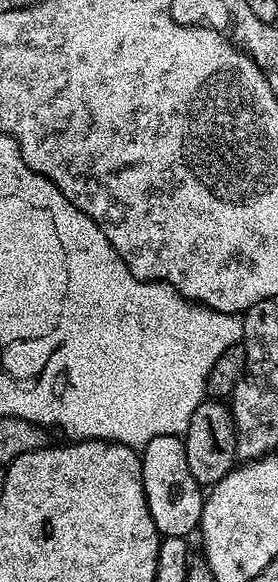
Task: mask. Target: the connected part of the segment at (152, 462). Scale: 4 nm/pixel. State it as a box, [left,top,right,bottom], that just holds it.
[142,435,205,538]

